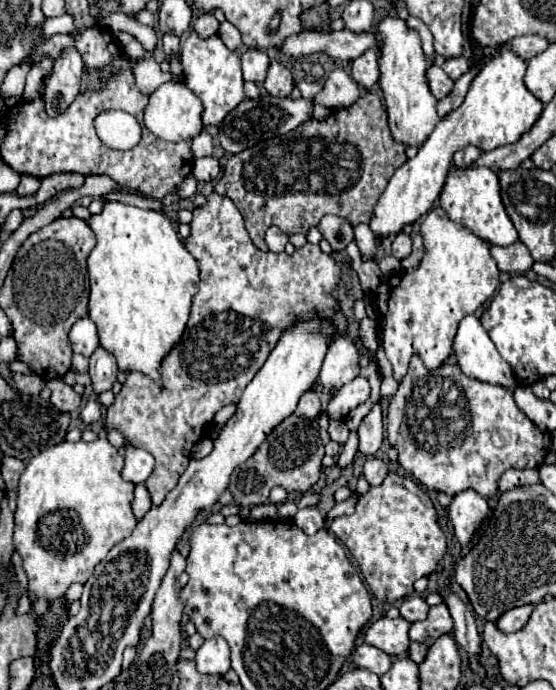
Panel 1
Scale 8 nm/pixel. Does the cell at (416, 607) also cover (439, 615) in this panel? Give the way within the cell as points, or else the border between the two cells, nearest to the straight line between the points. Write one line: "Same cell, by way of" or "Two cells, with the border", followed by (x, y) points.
Two cells, with the border (412, 624), (417, 621), (424, 621), (428, 617), (430, 606)

